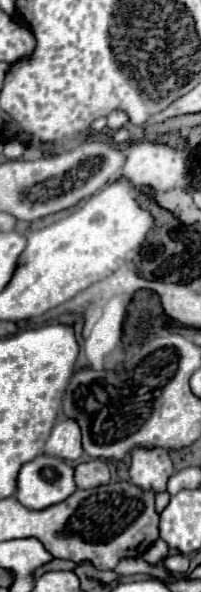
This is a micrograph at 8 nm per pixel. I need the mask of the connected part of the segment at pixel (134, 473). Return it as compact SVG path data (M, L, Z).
M133 448L129 474L131 482L139 488L149 488L155 492L165 490L167 480L173 474L169 452L165 448Z

